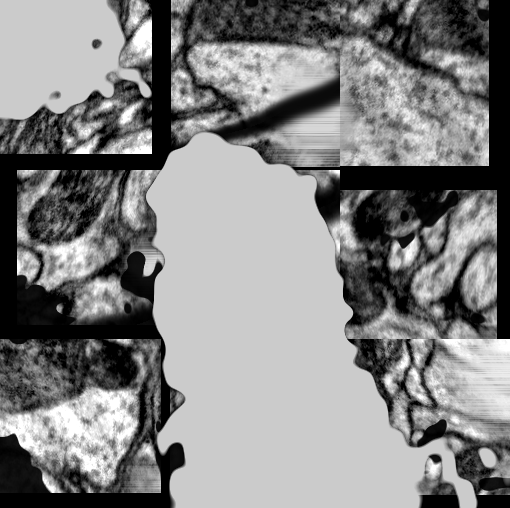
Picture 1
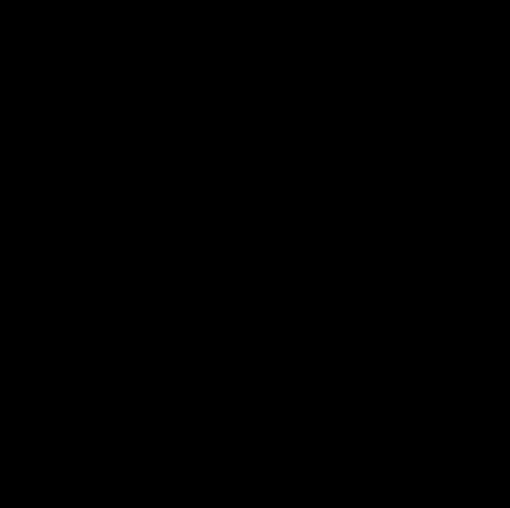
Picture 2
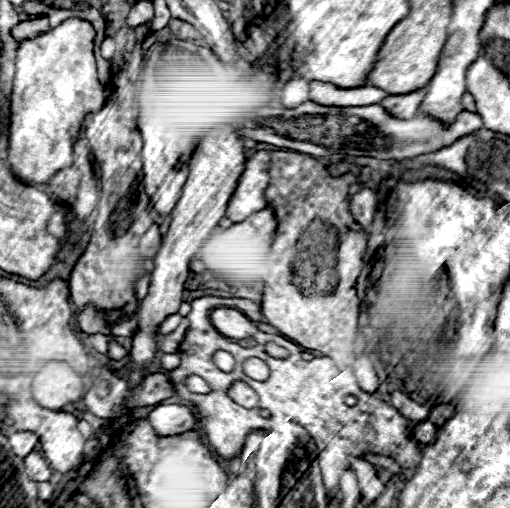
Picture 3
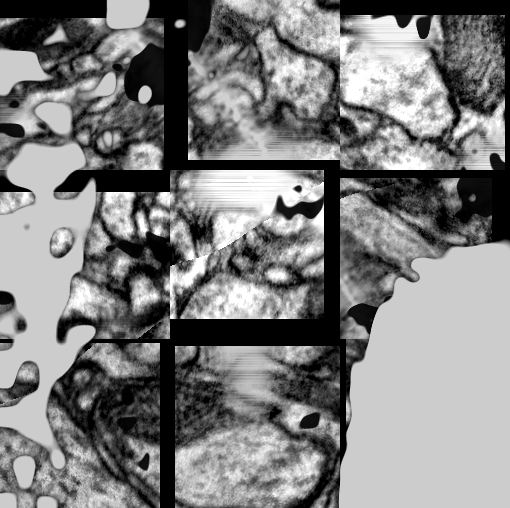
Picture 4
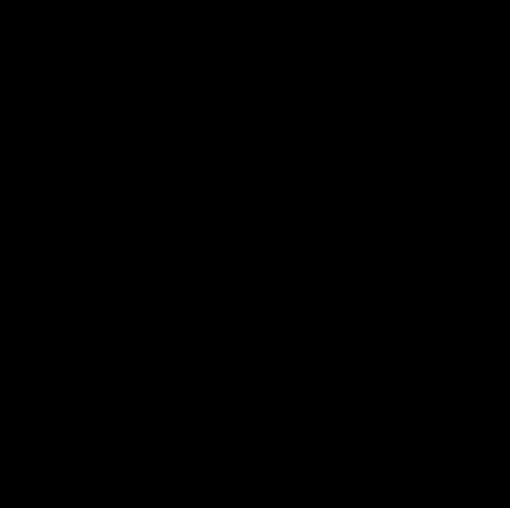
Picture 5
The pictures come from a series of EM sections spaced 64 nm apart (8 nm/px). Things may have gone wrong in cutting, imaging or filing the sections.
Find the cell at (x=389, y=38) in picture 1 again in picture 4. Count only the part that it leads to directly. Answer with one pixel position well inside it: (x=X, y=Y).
(x=81, y=378)

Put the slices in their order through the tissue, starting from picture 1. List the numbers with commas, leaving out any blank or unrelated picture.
1, 3, 4

